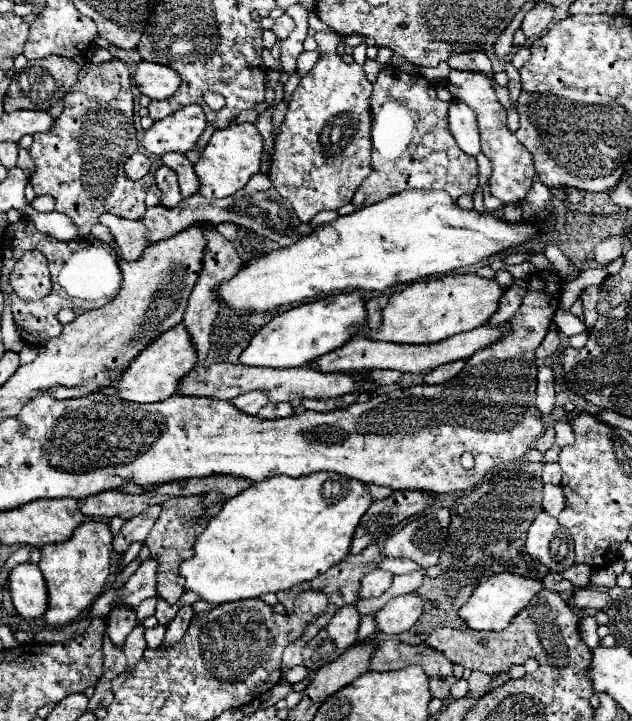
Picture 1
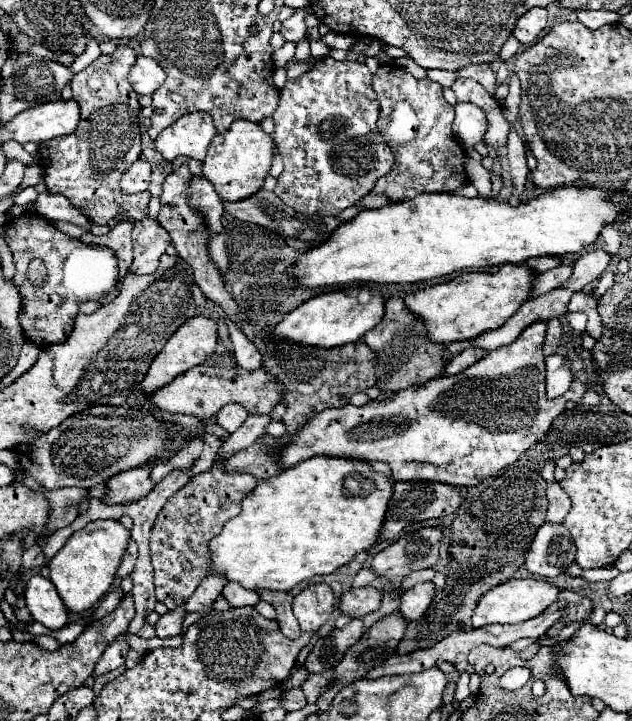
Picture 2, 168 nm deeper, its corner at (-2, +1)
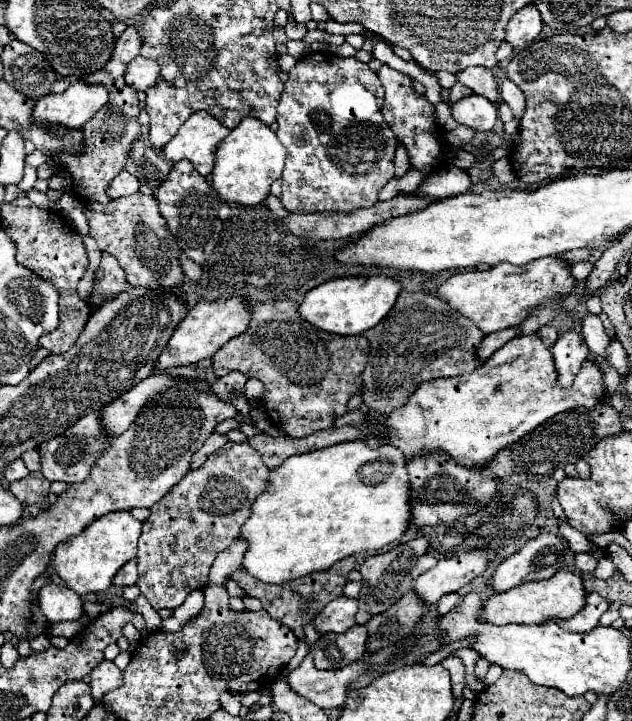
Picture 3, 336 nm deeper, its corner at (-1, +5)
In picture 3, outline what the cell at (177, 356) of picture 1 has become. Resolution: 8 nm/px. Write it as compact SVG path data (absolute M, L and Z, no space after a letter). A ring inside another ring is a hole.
M219 298L215 302L201 300L197 302L189 314L179 322L177 330L173 332L173 338L167 342L161 358L157 360L157 370L167 370L175 366L195 364L199 360L211 358L229 338L237 338L237 334L243 334L243 330L251 322L251 310L247 298Z

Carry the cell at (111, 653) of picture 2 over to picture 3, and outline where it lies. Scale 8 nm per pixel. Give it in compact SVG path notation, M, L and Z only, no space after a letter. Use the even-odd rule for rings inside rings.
M103 660L103 662L91 672L91 682L89 682L89 686L91 686L91 696L93 696L95 704L101 704L101 698L103 698L107 692L119 688L121 682L123 682L123 672L121 672L113 662Z

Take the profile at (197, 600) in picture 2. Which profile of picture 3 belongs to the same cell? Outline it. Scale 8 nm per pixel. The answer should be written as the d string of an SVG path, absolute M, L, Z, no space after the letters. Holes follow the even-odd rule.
M239 538L221 554L217 554L211 572L209 572L209 584L223 584L229 580L233 570L241 568L241 558L245 556L247 542L241 542Z

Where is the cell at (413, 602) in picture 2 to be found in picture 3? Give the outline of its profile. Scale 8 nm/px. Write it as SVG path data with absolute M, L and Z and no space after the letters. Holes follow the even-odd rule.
M495 548L461 552L457 556L439 560L431 570L415 580L415 592L425 604L435 604L441 596L459 592L473 578L487 570L487 564L495 558Z

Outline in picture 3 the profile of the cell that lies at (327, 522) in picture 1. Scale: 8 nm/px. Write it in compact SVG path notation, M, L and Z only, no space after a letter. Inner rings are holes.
M363 440L343 442L307 454L291 456L271 470L267 490L255 500L251 518L241 528L241 538L249 540L243 568L265 584L281 584L291 578L307 576L331 568L337 560L381 550L409 530L409 474L405 454L389 444L369 448Z

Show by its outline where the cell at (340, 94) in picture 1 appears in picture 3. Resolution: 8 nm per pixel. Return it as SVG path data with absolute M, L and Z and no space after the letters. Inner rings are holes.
M311 52L289 72L285 90L277 108L277 138L289 150L283 170L281 204L293 214L311 214L325 210L351 212L369 208L377 202L379 190L395 176L393 156L397 138L381 114L383 86L371 68L355 58L341 58L331 52Z

